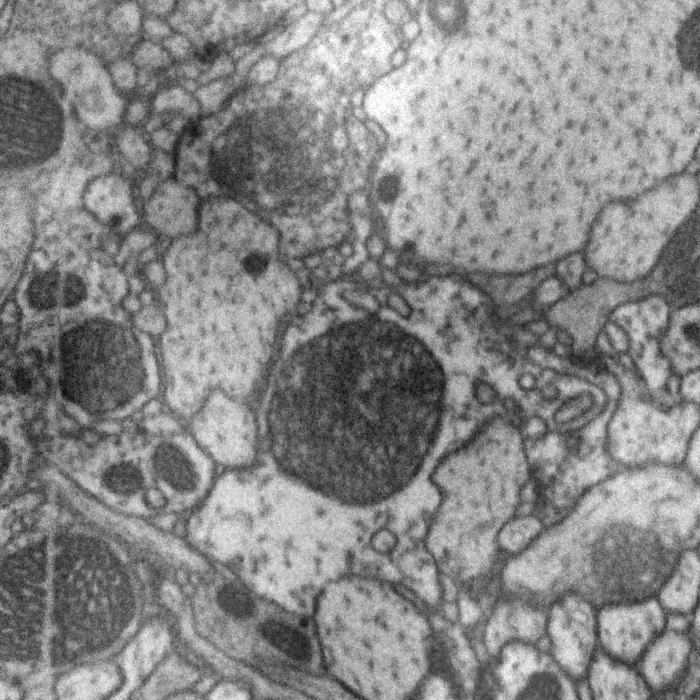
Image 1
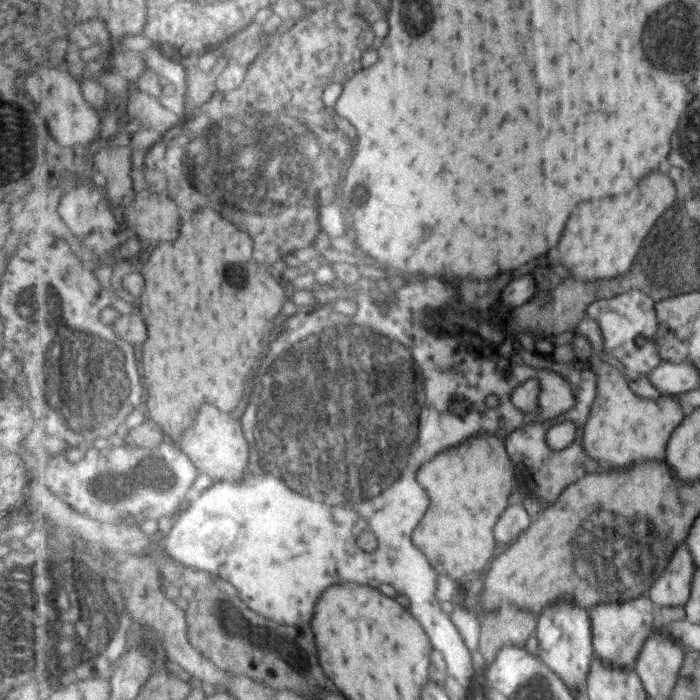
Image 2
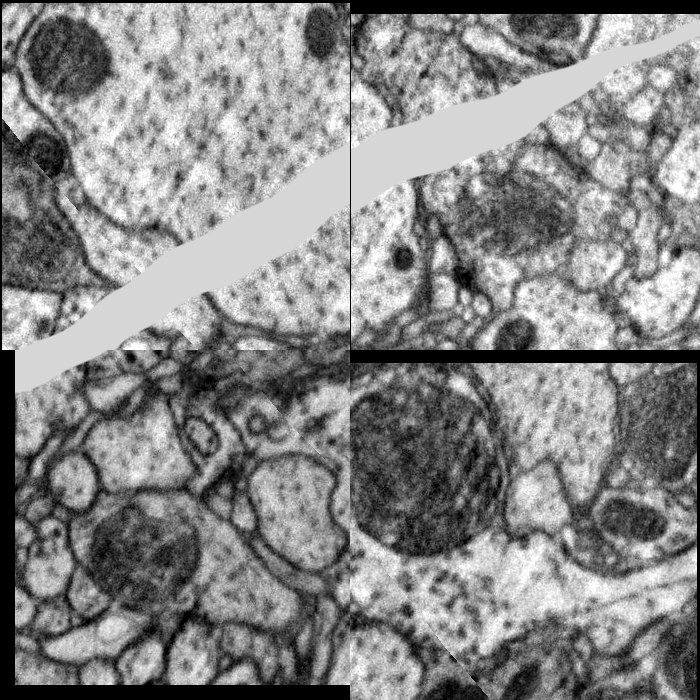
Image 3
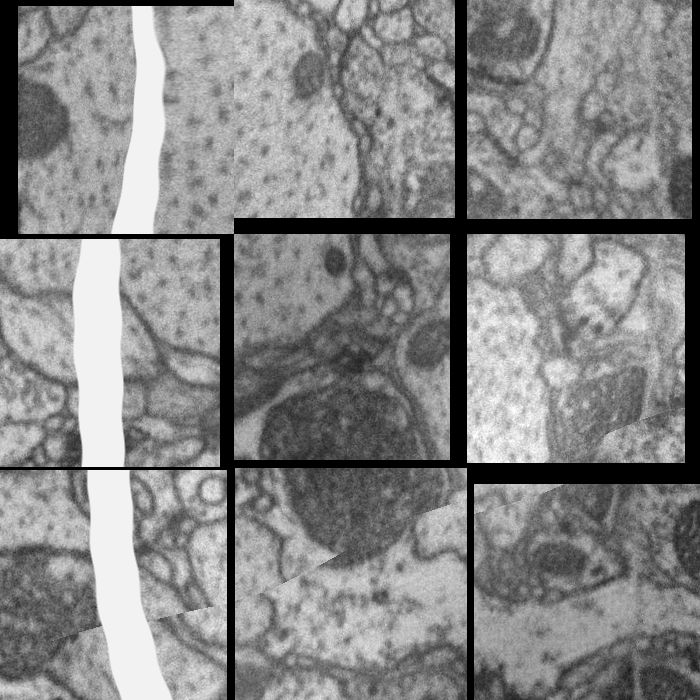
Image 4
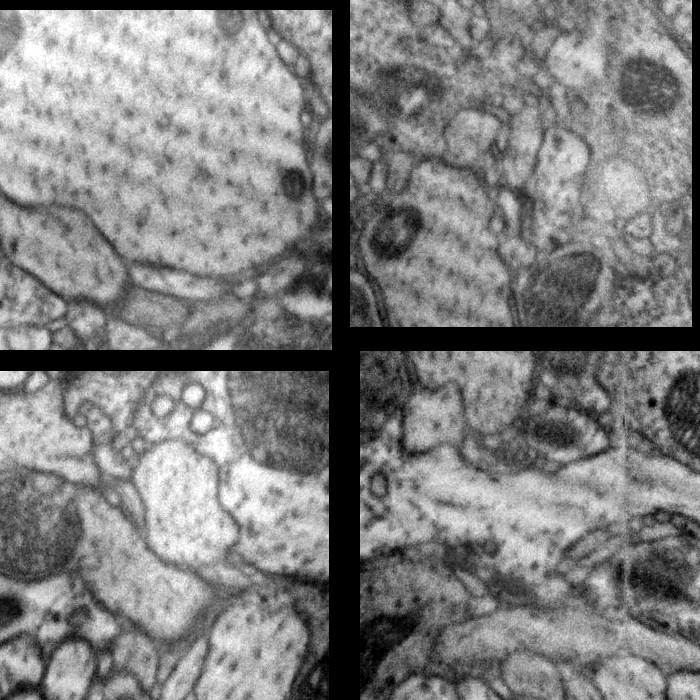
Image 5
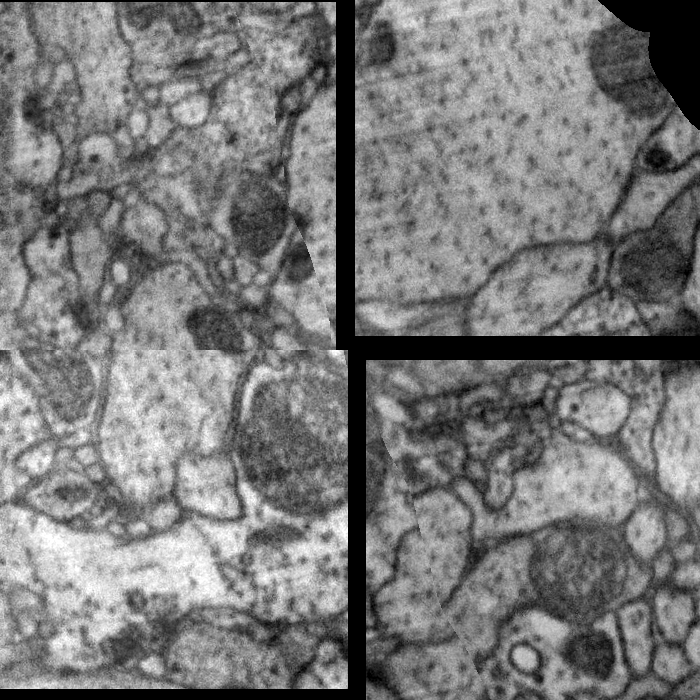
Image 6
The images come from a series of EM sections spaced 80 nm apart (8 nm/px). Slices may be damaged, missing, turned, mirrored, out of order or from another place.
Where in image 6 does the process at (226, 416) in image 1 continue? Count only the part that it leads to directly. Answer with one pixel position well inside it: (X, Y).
(209, 486)

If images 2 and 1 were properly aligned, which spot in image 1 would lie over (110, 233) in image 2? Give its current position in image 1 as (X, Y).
(132, 223)

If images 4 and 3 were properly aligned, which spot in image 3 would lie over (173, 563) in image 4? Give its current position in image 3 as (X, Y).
(236, 503)

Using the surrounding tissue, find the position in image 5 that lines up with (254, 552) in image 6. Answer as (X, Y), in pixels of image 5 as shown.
(377, 488)

